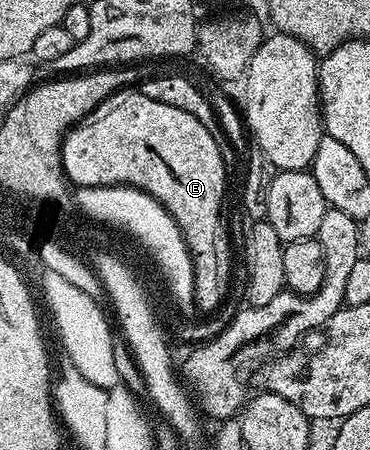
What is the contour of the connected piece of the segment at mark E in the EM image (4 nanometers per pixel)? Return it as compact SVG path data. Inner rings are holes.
M124 88L116 94L111 94L99 105L94 112L87 115L82 122L71 127L63 140L63 172L67 175L68 183L76 187L84 186L132 186L143 190L149 196L155 198L168 210L169 216L176 221L177 228L184 236L184 242L188 246L188 252L192 256L193 280L195 281L195 305L200 311L214 312L219 309L228 297L227 285L231 282L231 246L227 243L227 230L223 227L223 218L219 213L223 210L223 189L227 186L229 170L222 163L221 151L216 140L209 134L209 129L202 127L201 122L189 112L181 111L173 105L163 104L158 100L149 100L143 96L139 88Z

